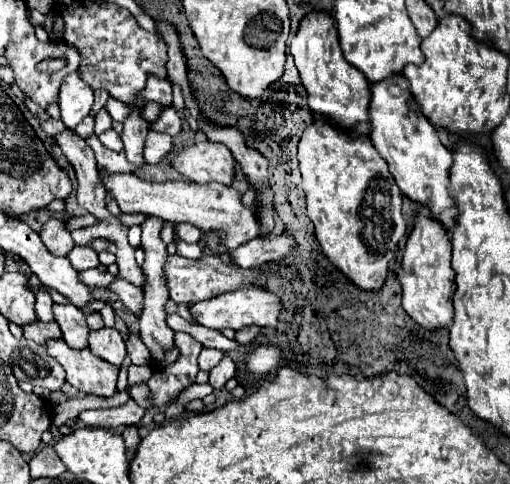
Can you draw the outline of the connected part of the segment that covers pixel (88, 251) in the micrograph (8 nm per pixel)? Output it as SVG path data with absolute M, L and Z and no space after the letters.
M75 246L71 252L69 252L69 262L73 264L75 270L87 270L87 268L97 268L101 262L99 262L99 256L97 252L91 248L91 246Z

